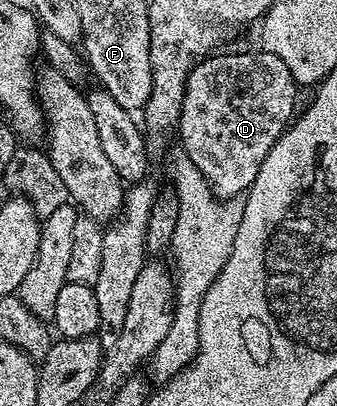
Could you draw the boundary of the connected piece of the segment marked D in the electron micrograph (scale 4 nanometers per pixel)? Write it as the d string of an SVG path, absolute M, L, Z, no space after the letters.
M241 51L238 55L214 53L196 63L185 82L181 116L177 118L176 134L181 134L184 158L190 159L218 197L239 197L248 192L255 181L267 153L277 143L294 118L298 84L294 83L287 65L270 51Z

